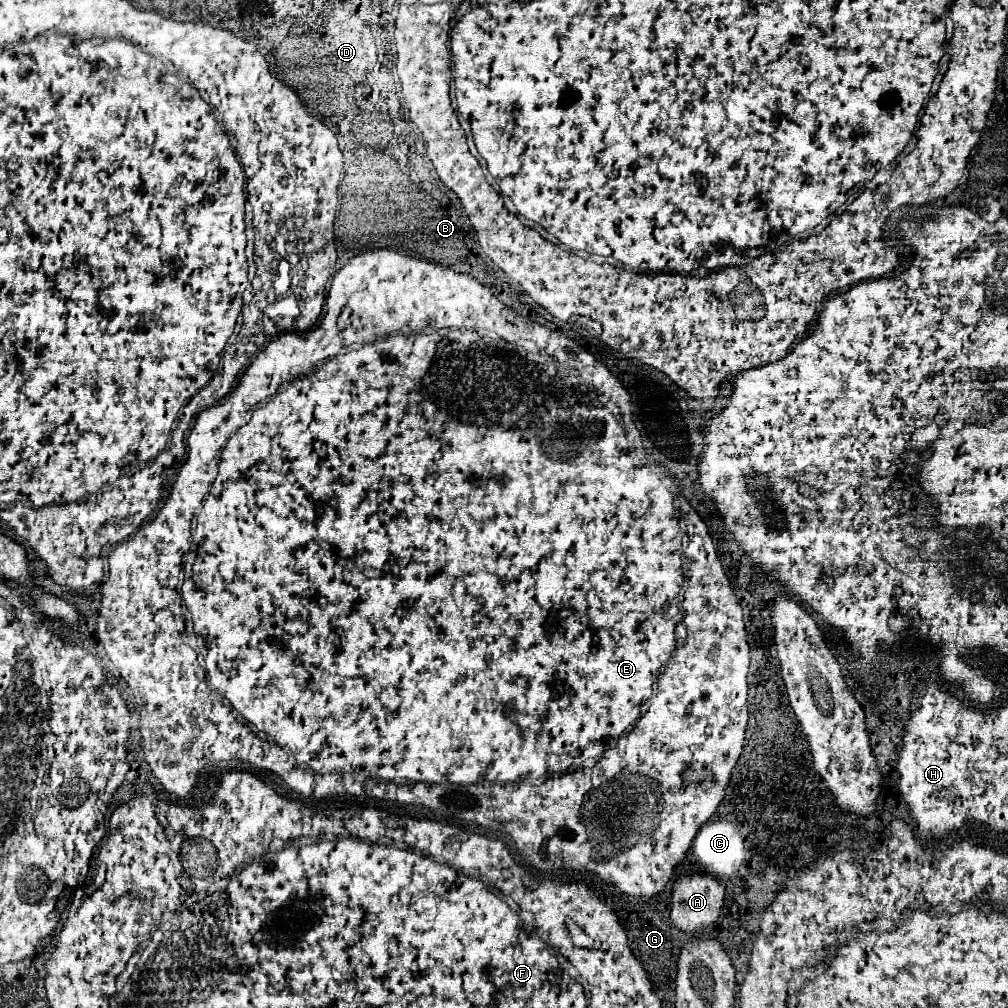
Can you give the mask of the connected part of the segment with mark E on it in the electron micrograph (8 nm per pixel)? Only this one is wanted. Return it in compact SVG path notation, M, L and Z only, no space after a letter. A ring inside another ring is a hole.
M374 248L374 250L360 250L360 254L356 254L356 256L352 256L352 258L348 258L348 262L346 262L346 264L344 264L344 266L342 266L342 268L340 268L340 270L338 270L338 272L336 272L336 276L334 276L334 278L332 278L332 290L330 290L330 292L328 292L328 310L326 310L326 316L324 316L324 318L322 318L322 322L320 322L320 324L318 324L318 326L314 326L314 328L310 328L310 330L306 330L306 332L308 332L308 333L306 333L306 332L286 332L286 334L282 334L282 336L278 336L278 338L276 338L276 342L274 342L274 340L272 340L272 342L270 342L270 344L268 344L268 346L270 346L270 348L268 348L268 350L262 350L262 351L261 351L261 352L260 352L260 353L259 353L259 354L258 354L258 355L257 355L257 356L256 356L256 358L254 358L254 360L253 360L253 362L252 362L252 364L251 364L251 365L250 365L250 366L249 366L249 367L248 367L248 368L247 368L247 369L246 369L246 370L245 370L245 373L244 373L244 375L243 375L243 376L240 376L240 380L239 380L239 382L238 382L238 386L236 386L236 390L234 390L234 392L232 392L232 394L230 394L230 396L226 396L226 400L224 400L224 402L220 402L220 404L216 404L216 406L210 406L210 408L206 408L206 410L202 410L202 412L200 412L200 414L198 414L198 418L196 418L196 424L194 424L194 428L192 428L192 432L190 432L190 436L188 436L188 456L187 456L187 458L188 458L188 460L186 460L186 462L184 462L184 466L182 466L182 464L180 464L180 466L178 466L178 474L176 474L176 476L172 476L172 478L168 478L168 480L170 480L170 482L168 482L168 486L166 486L166 482L164 482L164 492L170 492L170 494L169 494L169 493L167 493L167 494L166 494L166 495L167 495L167 497L164 497L164 498L160 498L160 500L158 500L158 504L157 504L157 506L156 506L156 508L155 508L155 509L154 509L154 510L153 510L153 511L152 511L152 512L151 512L151 513L150 513L150 515L149 515L149 516L148 516L148 518L146 518L146 520L144 520L144 522L143 522L143 523L142 523L142 524L141 524L141 525L140 525L140 527L141 527L141 526L143 526L143 525L144 525L144 524L146 524L146 523L148 523L148 524L146 524L146 526L144 526L144 528L140 528L140 530L138 530L138 528L137 528L137 529L136 529L136 530L134 530L134 532L132 532L132 534L130 534L130 535L132 535L132 538L128 538L128 540L123 540L123 541L122 541L122 542L120 542L120 543L122 543L122 544L117 544L117 545L116 545L116 546L114 546L114 547L112 547L112 550L109 550L109 551L112 551L112 554L110 554L110 558L108 558L108 564L110 564L110 570L108 570L108 574L110 574L110 576L108 576L108 582L106 582L106 584L102 584L102 606L100 606L100 616L98 616L98 619L97 619L97 620L98 620L98 622L97 622L97 629L96 629L96 634L97 634L97 638L100 638L100 644L101 644L101 645L102 645L102 647L103 647L103 648L104 648L104 650L105 650L105 651L106 651L106 653L107 653L107 654L108 654L108 656L112 656L112 660L114 660L114 662L116 662L116 664L118 664L118 670L120 670L120 672L122 672L122 676L124 676L124 678L126 678L126 682L128 682L128 686L130 686L130 690L131 690L131 692L132 692L132 694L133 694L133 695L134 695L134 698L136 698L136 702L138 702L138 704L136 704L136 706L138 706L138 712L140 712L140 734L142 734L142 749L141 749L141 748L140 748L140 747L139 747L139 746L138 746L138 748L137 748L137 749L134 749L134 748L133 748L133 746L132 746L132 741L127 741L127 743L129 743L129 747L127 747L127 746L125 746L125 747L126 747L126 750L127 750L127 752L128 752L128 753L136 753L136 752L137 752L137 753L142 753L142 751L141 751L141 750L144 750L144 760L146 760L146 762L148 762L148 766L150 766L150 770L152 770L152 774L154 774L154 776L156 776L156 778L158 778L158 780L160 780L160 784L162 784L162 786L164 786L164 790L166 790L166 792L172 792L172 794L176 794L176 796L180 796L180 798L188 798L188 796L192 796L192 794L194 794L194 792L196 792L196 786L194 786L194 780L196 780L196 776L198 776L198 772L200 772L200 770L202 770L202 768L206 768L206 766L210 766L210 764L212 764L212 762L225 762L225 764L223 764L223 765L225 765L225 766L224 766L224 768L226 768L226 764L228 764L228 763L229 763L229 762L228 762L228 760L230 760L230 728L242 728L242 730L244 730L244 728L246 728L246 726L244 726L244 724L242 724L242 718L240 718L240 716L238 716L238 712L240 712L240 714L242 714L242 716L244 716L244 718L246 718L246 720L248 720L248 722L250 722L250 724L254 724L254 726L256 726L256 728L258 728L258 730L260 730L260 732L264 732L264 734L266 734L266 738L268 738L268 740L270 740L270 742L274 742L274 744L278 744L278 746L280 746L280 748L288 748L288 750L290 750L290 752L292 752L292 754L294 754L294 756L296 756L296 760L298 760L298 762L302 762L302 764L304 764L304 766L308 766L308 768L312 768L312 770L316 770L316 772L322 772L322 774L352 774L352 776L354 776L354 778L356 778L356 776L360 776L360 778L378 778L378 780L383 780L383 779L384 779L384 780L396 780L396 778L406 778L406 780L416 780L416 784L412 784L412 788L410 788L410 786L406 786L406 784L402 784L402 790L400 790L400 786L398 786L398 788L396 788L396 792L394 792L394 800L398 800L398 798L400 798L400 802L412 802L412 804L424 804L424 806L428 806L428 808L432 808L432 810L442 810L442 812L446 812L446 814L448 814L448 816L452 816L452 818L458 818L458 820L466 820L466 822L474 822L474 824L480 824L480 826L484 826L484 828L488 828L488 830L492 830L492 832L498 832L498 830L500 830L500 832L504 832L504 834L510 834L510 836L512 836L512 838L514 838L514 842L516 842L516 846L518 846L518 850L520 850L520 852L524 852L524 856L526 856L526 860L530 860L530 862L532 862L532 864L534 864L534 866L536 866L536 868L554 868L554 866L564 866L564 868L576 868L576 870L586 870L586 862L594 862L594 864L592 864L592 872L596 872L596 874L598 874L598 876L602 876L602 879L605 879L605 880L607 880L607 881L608 881L608 882L614 882L614 884L616 884L616 886L618 886L618 888L620 888L620 890L622 890L622 892L628 892L628 894L640 894L640 896L654 896L654 894L658 894L658 892L662 892L662 890L664 890L664 888L666 888L666 886L668 886L668 884L670 884L670 882L672 882L672 878L674 878L674 868L676 868L676 864L680 864L680 862L682 862L682 860L684 860L684 856L686 856L686 852L688 852L688 848L690 848L690 844L692 844L692 840L694 840L694 836L696 836L696 834L698 834L698 830L700 830L700 826L704 826L704 824L706 824L706 822L708 822L708 818L710 818L710 816L712 816L712 814L714 814L714 812L716 812L716 808L718 808L718 804L720 804L720 802L722 802L722 798L724 798L724 790L726 790L726 784L728 784L728 782L730 782L730 772L732 772L732 768L734 768L734 766L736 766L736 762L738 762L738 756L740 756L740 752L742 752L742 744L744 744L744 732L746 732L746 722L748 722L748 712L746 712L746 694L748 694L748 684L746 684L746 676L748 676L748 664L750 664L750 656L748 656L748 652L750 652L750 646L748 646L748 638L746 638L746 628L744 628L744 620L742 620L742 608L740 608L740 604L738 604L738 598L736 598L736 596L734 596L734 592L732 592L732 588L730 588L730 581L729 581L729 578L728 578L728 576L726 576L726 574L725 574L725 572L724 572L724 568L723 568L723 566L722 566L722 564L721 564L721 562L720 562L720 560L718 560L718 554L716 554L716 548L714 548L714 542L712 542L712 536L710 536L710 532L708 532L708 526L706 526L706 524L704 524L704 520L702 520L702 518L700 518L700 516L698 516L698 512L696 512L696 510L694 510L694 508L692 508L692 506L690 506L690 504L688 504L688 502L684 502L684 506L688 506L688 522L680 522L680 524L678 524L678 514L676 514L676 508L674 508L674 500L672 500L672 491L671 491L671 490L672 490L672 489L671 489L671 487L670 487L670 485L669 485L669 484L670 484L670 482L668 482L668 481L667 481L667 480L664 480L664 479L667 479L667 478L666 478L666 472L665 472L665 470L664 470L664 469L663 469L663 468L662 468L662 467L661 467L661 466L659 466L659 465L657 465L657 464L646 464L646 458L645 458L645 448L644 448L644 445L643 445L643 442L642 442L642 435L641 435L641 434L640 434L640 430L638 430L638 426L636 426L636 423L635 423L635 421L634 421L634 420L633 420L633 416L634 416L634 413L633 413L633 410L632 410L632 398L630 398L630 392L628 392L628 390L626 390L626 388L624 388L624 384L622 384L622 382L620 382L620 380L618 380L618 378L616 378L616 376L612 376L612 374L610 374L610 370L608 370L608 368L606 368L606 366L604 366L604 364L602 364L602 362L598 362L598 360L596 360L596 358L594 358L594 356L592 356L592 354L590 354L590 352L588 352L588 350L586 350L586 348L584 348L584 346L582 346L582 344L580 344L580 342L576 342L576 340L574 340L574 338L568 338L568 336L564 336L564 334L566 334L566 332L564 332L564 330L532 330L532 326L530 326L530 324L528 324L528 320L520 320L520 322L514 322L514 324L512 324L512 326L510 326L510 330L516 330L516 336L514 336L514 338L502 338L502 342L500 342L500 338L496 338L496 296L494 296L494 294L492 294L492 292L490 292L490 288L486 288L486 286L482 286L482 284L480 284L480 282L478 282L478 280L474 280L474 278L470 278L470 276L466 276L466 274L460 274L460 272L452 272L452 268L446 268L446 266L440 266L440 264L434 264L434 262L428 262L428 260L422 260L422 258L412 258L412 256L406 256L406 254L400 254L400 252L394 252L394 250L380 250L380 248ZM586 446L596 446L596 450L598 450L598 451L586 451ZM201 507L202 507L202 510L200 510L200 514L198 514L198 518L196 518L196 530L194 530L194 534L192 534L192 530L193 530L193 518L194 518L194 517L195 517L195 514L196 514L196 513L197 513L197 510L198 510L198 508L201 508ZM680 526L684 526L684 534L688 534L688 546L684 546L684 572L682 572L682 530L680 530ZM191 548L192 548L192 556L190 556L190 558L188 558L188 560L186 560L186 564L184 564L184 584L182 584L182 588L180 588L180 594L182 594L182 598L184 598L184 602L186 602L186 608L188 608L188 612L190 612L190 614L192 614L192 626L194 626L194 634L196 634L196 636L198 636L198 632L202 632L202 634L200 634L200 636L198 636L198 638L200 638L200 642L202 642L202 644L198 644L198 652L200 652L200 654L202 654L202 658L204 658L204 670L206 670L206 672L204 672L204 670L202 670L202 668L200 668L200 666L198 666L198 662L196 662L196 652L194 652L194 650L192 650L192 648L190 648L190 646L188 646L188 644L184 644L184 636L182 636L182 634L184 634L184 630L186 630L186 624L184 624L184 614L182 614L182 598L180 598L180 594L178 594L178 590L176 590L176 584L178 584L178 578L180 578L180 570L182 570L182 569L183 569L183 563L182 563L182 558L183 558L183 556L184 556L184 554L185 554L185 553L186 553L186 552L189 552L189 551L190 551L190 549L191 549ZM684 574L688 574L688 588L687 588L687 590L686 590L686 594L684 594L684 602L682 602L682 610L684 610L684 618L682 618L682 624L684 624L684 626L686 626L686 630L685 630L685 629L684 629L684 626L683 626L683 625L680 625L680 626L678 626L678 636L680 636L680 635L682 635L682 637L683 637L683 638L684 638L684 637L685 637L685 636L686 636L686 638L684 638L684 640L678 640L678 646L676 646L676 643L677 643L677 642L676 642L676 632L674 632L674 628L676 628L676 624L678 624L678 620L676 620L676 614L678 614L678 612L680 612L680 610L678 610L678 592L680 592L680 590L682 590L682 586L684 586Z

